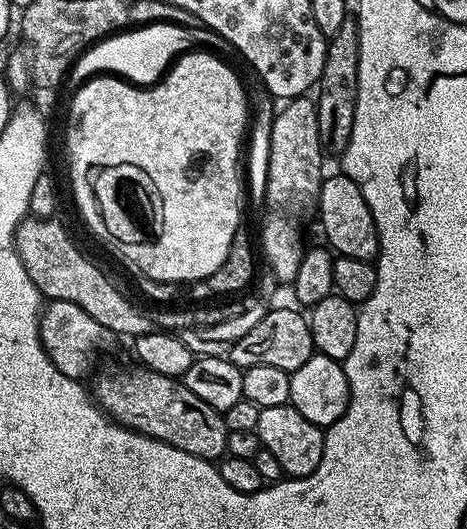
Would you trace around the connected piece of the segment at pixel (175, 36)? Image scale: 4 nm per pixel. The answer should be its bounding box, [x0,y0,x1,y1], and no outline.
[67,23,222,87]

